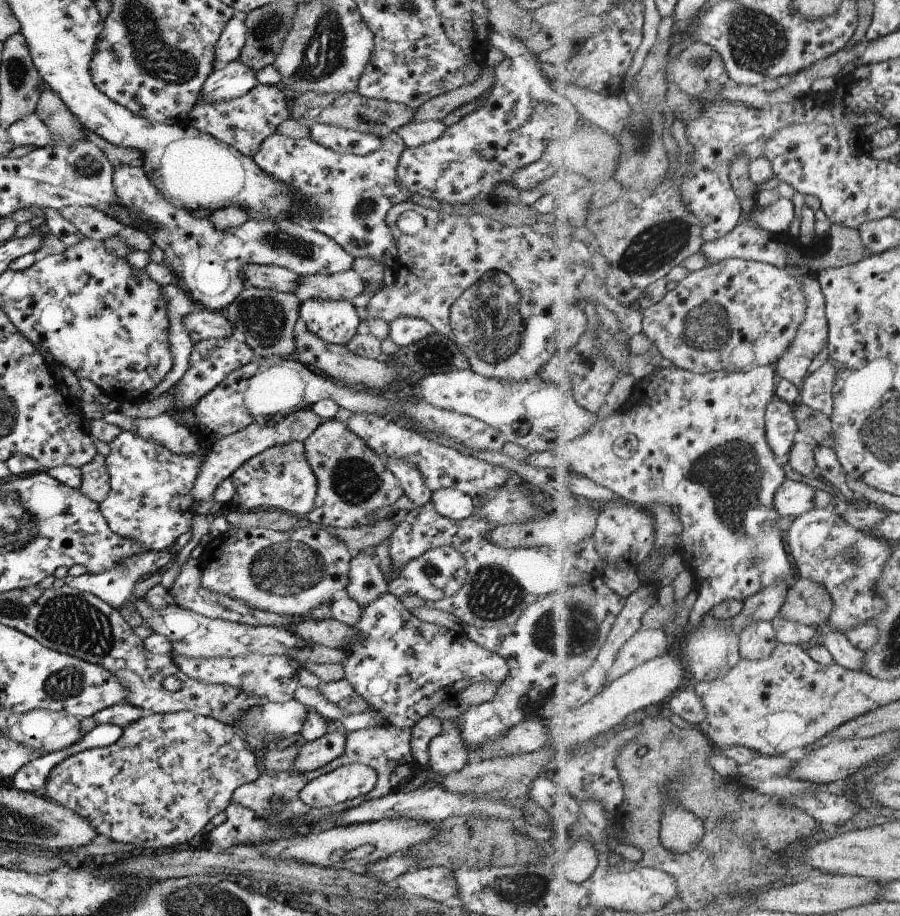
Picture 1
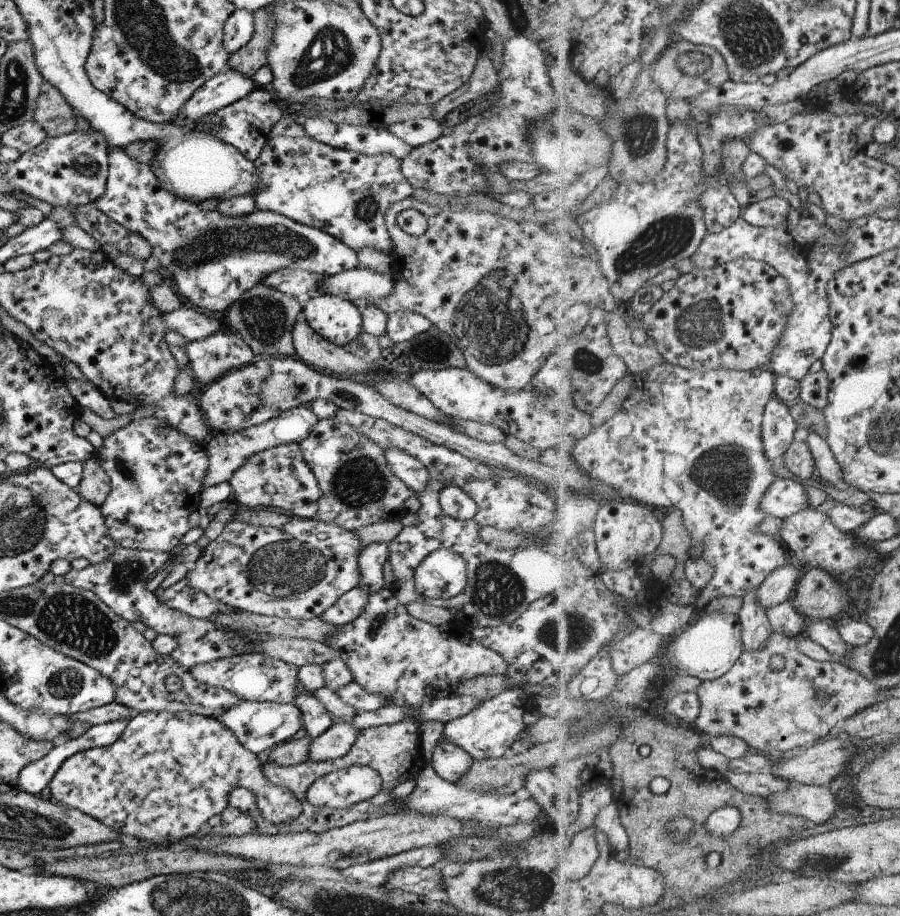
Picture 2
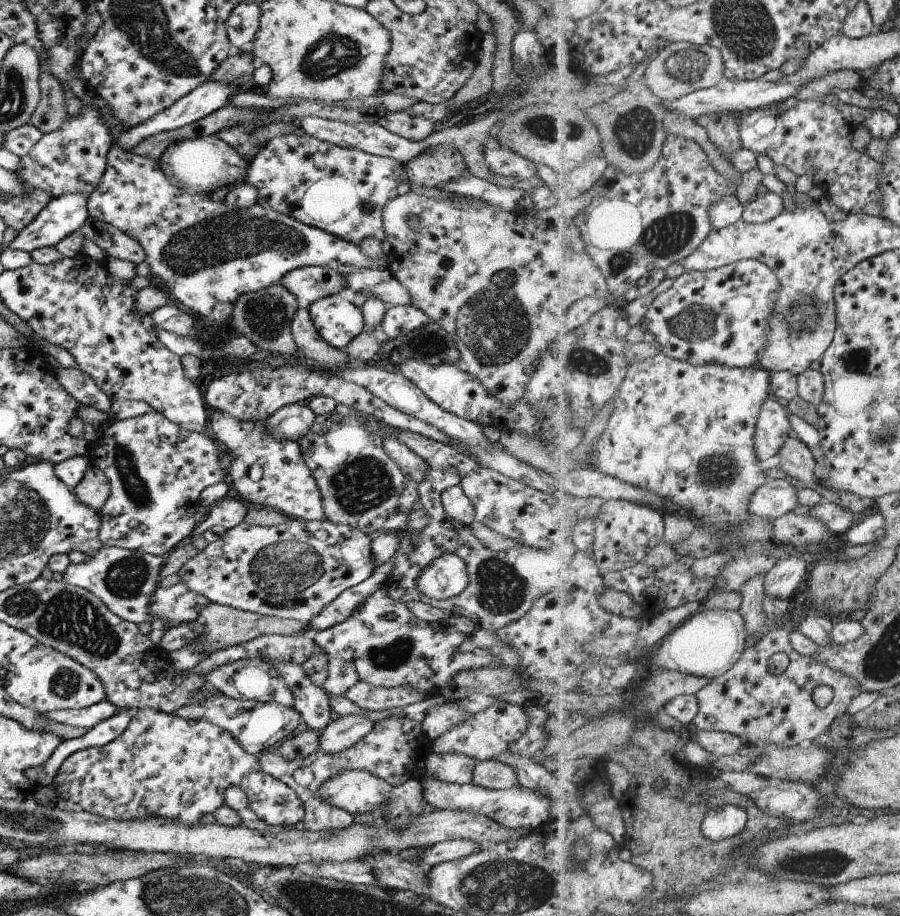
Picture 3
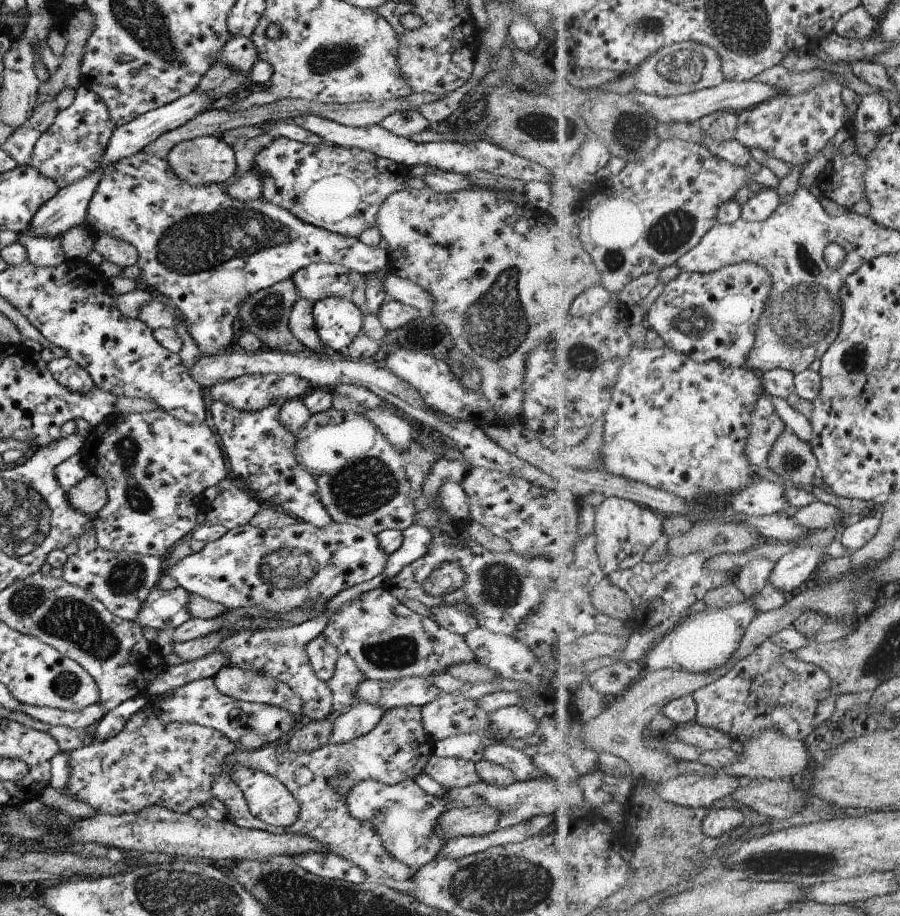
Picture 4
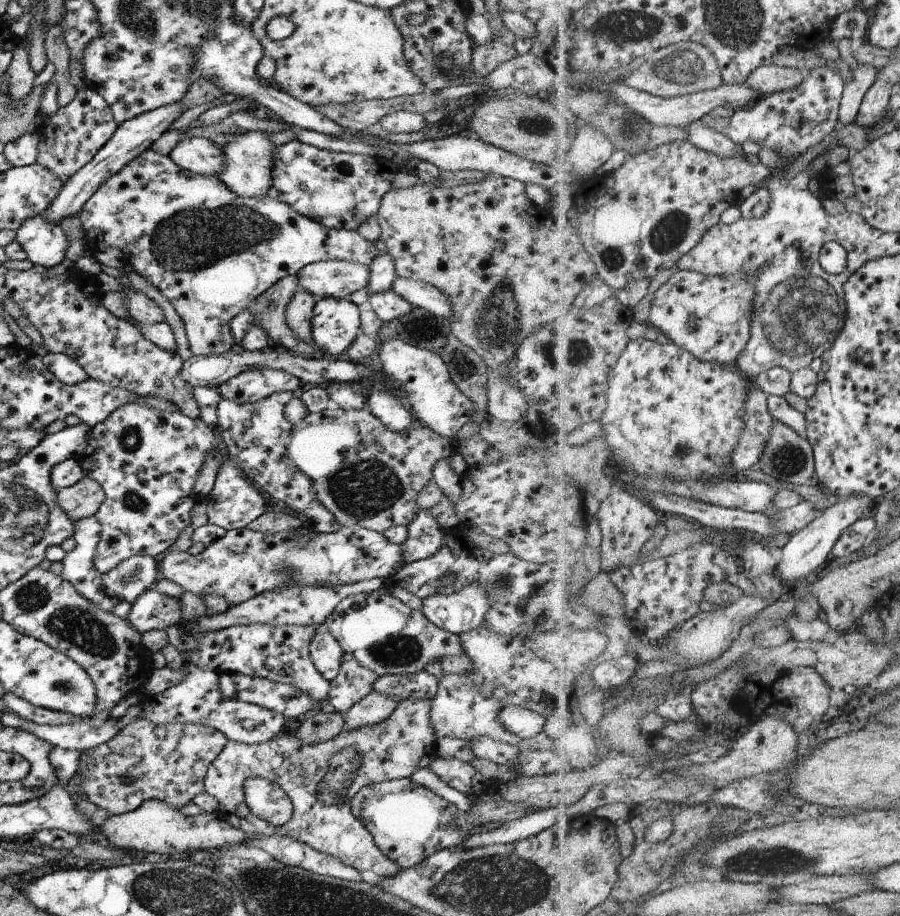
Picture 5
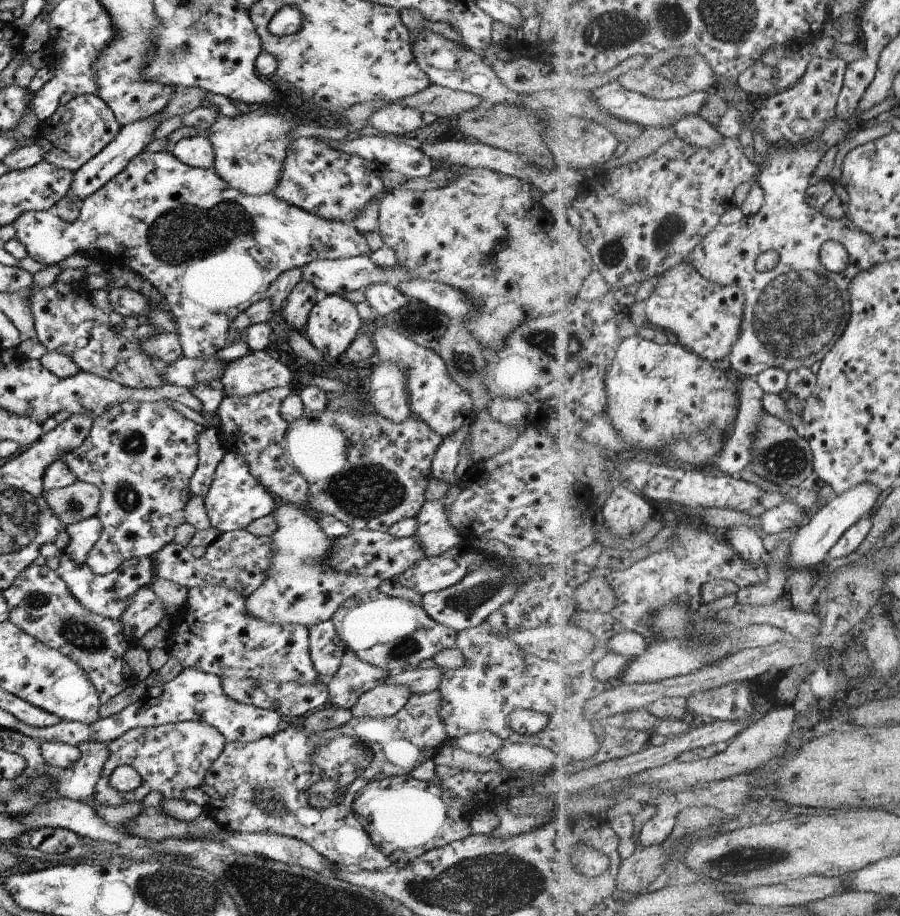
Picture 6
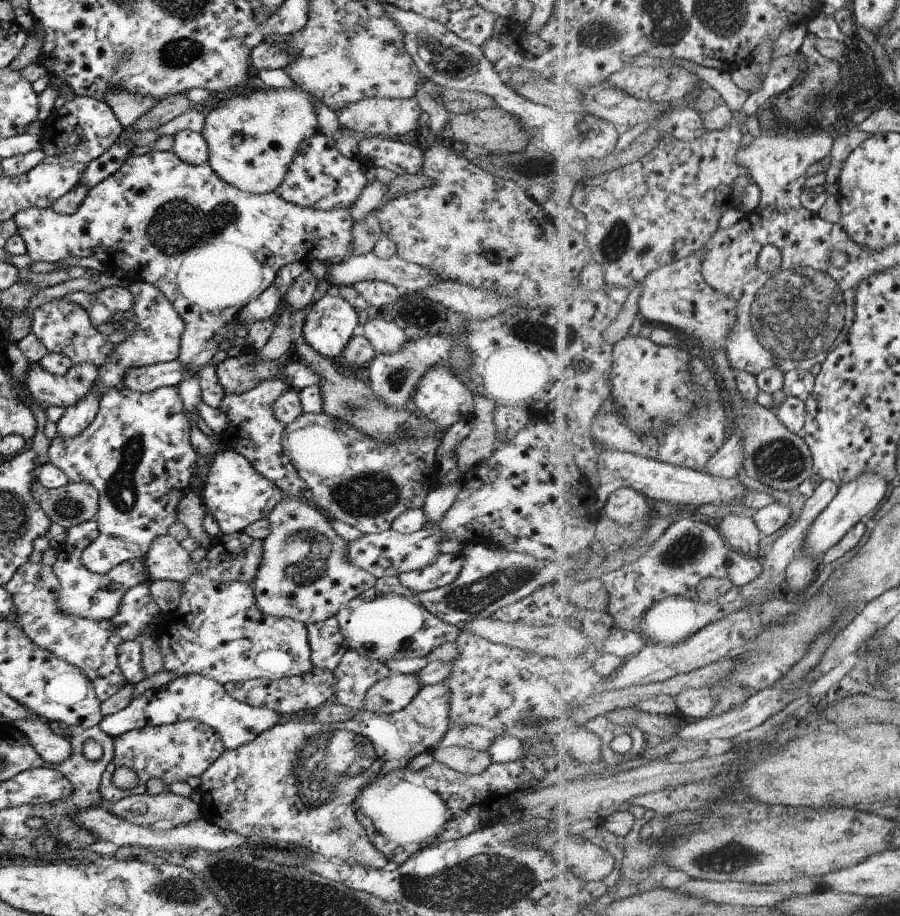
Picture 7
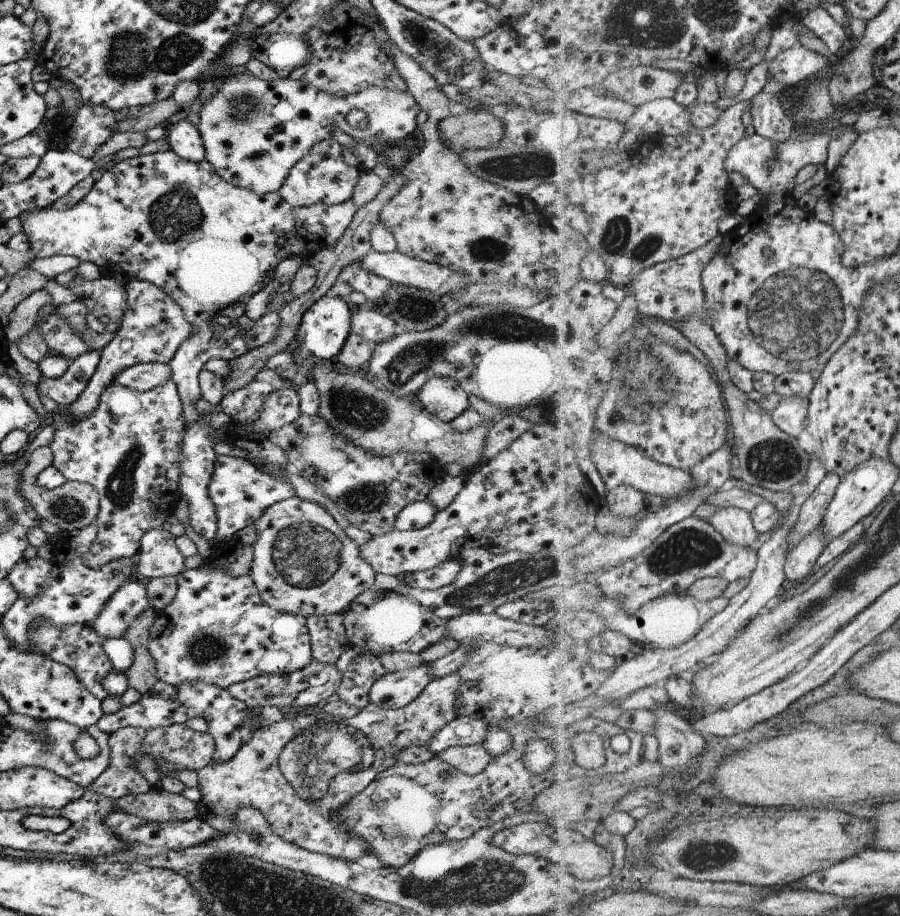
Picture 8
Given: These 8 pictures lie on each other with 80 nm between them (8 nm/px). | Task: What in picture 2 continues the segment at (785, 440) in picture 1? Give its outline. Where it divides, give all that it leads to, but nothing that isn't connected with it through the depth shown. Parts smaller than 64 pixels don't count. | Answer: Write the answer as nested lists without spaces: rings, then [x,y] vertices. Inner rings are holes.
[[[773,396],[764,410],[762,422],[766,455],[771,460],[784,457],[793,444],[793,436],[797,428],[800,427],[791,414],[790,405],[781,401],[777,396]]]

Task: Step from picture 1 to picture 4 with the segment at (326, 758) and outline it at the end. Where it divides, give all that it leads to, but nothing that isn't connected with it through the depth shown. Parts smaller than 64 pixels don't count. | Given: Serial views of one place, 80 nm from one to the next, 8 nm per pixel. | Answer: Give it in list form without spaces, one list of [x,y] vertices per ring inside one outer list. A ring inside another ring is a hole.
[[[355,703],[347,711],[333,714],[327,744],[349,743],[363,736],[376,725],[384,712],[384,709],[375,705]]]

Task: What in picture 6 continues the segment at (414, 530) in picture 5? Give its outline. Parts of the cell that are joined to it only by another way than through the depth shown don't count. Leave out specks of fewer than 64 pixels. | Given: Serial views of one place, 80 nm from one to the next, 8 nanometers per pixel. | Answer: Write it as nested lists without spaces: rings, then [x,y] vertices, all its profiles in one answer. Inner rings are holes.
[[[443,498],[438,501],[425,501],[413,517],[416,525],[412,537],[427,558],[464,543],[458,532],[448,523],[443,501]]]

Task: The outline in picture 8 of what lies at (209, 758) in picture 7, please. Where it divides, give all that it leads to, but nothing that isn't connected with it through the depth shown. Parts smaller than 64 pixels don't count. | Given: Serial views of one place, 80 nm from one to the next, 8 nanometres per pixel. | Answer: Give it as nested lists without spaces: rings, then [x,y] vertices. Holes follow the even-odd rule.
[[[175,723],[151,730],[127,727],[112,732],[107,737],[110,758],[107,768],[89,785],[89,790],[102,798],[117,800],[129,794],[144,793],[148,787],[142,774],[136,769],[136,763],[144,756],[151,758],[161,777],[175,775],[186,768],[197,772],[212,762],[214,738],[207,732],[198,732]]]

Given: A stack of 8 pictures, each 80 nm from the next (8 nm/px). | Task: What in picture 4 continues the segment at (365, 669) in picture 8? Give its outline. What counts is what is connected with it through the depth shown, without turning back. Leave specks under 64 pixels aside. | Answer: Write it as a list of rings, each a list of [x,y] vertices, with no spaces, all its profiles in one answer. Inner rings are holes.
[[[339,655],[334,664],[334,671],[324,683],[330,690],[330,708],[332,713],[343,713],[357,703],[355,687],[363,680],[364,674],[357,670],[354,660],[347,655]]]

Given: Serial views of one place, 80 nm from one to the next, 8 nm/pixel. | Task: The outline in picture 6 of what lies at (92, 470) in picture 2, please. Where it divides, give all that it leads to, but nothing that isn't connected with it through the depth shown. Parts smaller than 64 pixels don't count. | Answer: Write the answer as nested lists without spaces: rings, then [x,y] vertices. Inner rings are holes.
[[[75,480],[70,485],[45,491],[44,497],[55,518],[66,526],[95,517],[100,492],[94,484]]]

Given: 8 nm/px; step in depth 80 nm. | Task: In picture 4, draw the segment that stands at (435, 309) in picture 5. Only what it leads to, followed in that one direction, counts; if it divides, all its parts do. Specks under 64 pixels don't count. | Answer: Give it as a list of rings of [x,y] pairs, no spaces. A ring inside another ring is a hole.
[[[393,273],[384,274],[382,289],[389,300],[416,308],[420,312],[433,310],[433,300],[428,292],[425,292],[419,285],[395,276]]]

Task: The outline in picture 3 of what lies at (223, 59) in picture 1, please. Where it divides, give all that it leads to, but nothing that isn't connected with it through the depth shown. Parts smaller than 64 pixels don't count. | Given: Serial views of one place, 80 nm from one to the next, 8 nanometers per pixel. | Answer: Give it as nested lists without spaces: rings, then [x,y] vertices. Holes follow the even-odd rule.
[[[241,1],[229,13],[225,23],[228,44],[233,51],[238,51],[254,39],[258,29],[259,5]]]

